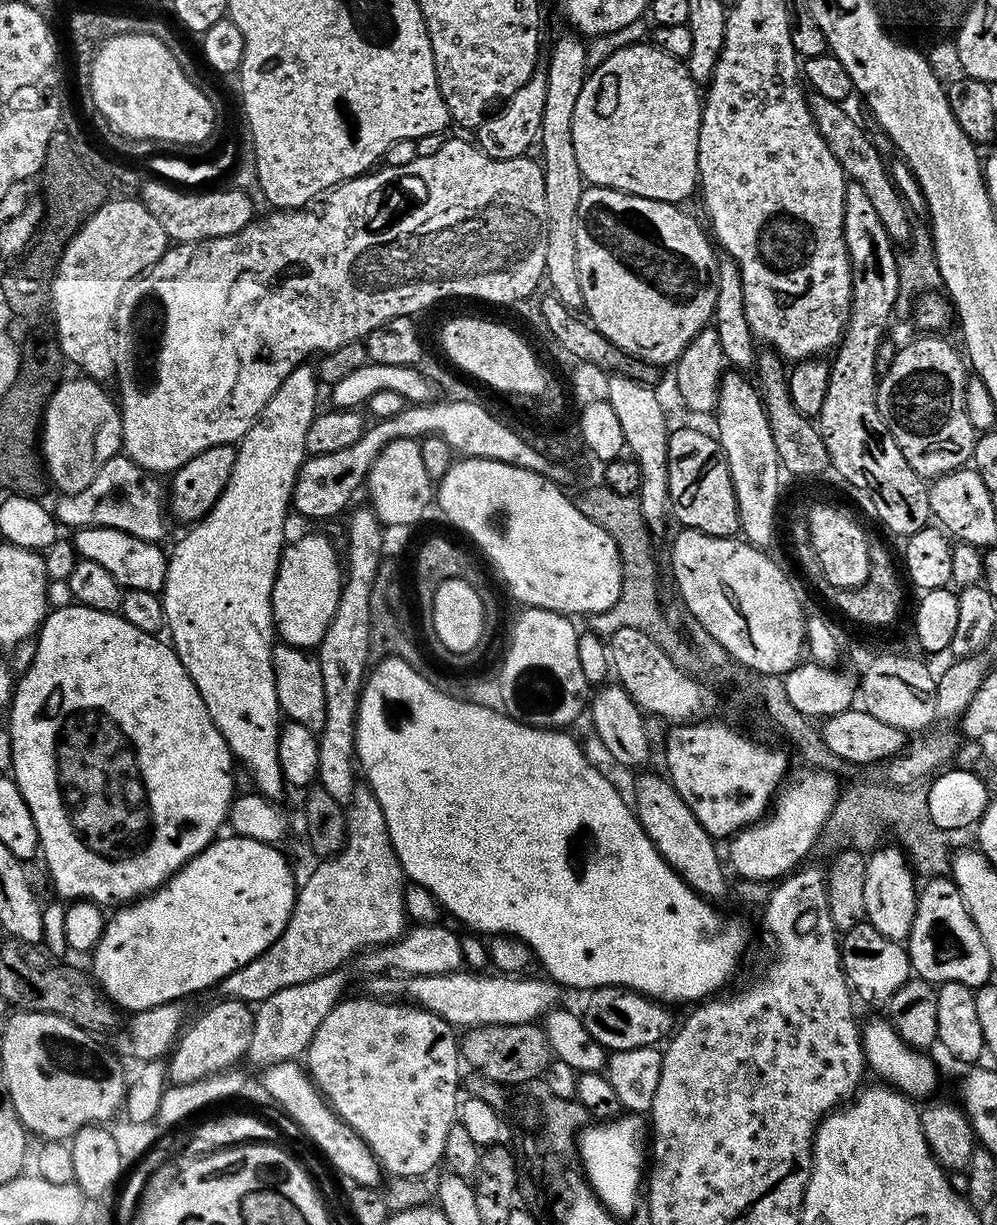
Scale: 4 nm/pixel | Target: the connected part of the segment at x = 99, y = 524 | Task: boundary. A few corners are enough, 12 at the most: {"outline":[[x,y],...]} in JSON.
{"outline":[[117,454],[57,495],[69,530],[163,541],[166,488]]}

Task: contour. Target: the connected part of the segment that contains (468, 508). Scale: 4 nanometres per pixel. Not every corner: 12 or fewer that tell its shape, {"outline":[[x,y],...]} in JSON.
{"outline":[[460,458],[445,518],[513,598],[569,618],[618,602],[602,526],[539,472]]}

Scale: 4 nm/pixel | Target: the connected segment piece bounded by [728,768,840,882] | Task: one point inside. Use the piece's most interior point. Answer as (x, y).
(773, 847)

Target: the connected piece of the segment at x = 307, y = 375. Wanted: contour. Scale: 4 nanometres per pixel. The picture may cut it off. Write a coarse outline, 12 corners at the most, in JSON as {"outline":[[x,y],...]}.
{"outline":[[301,366],[167,553],[172,649],[286,791],[272,587],[316,408]]}

